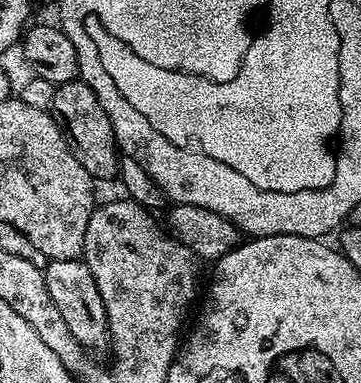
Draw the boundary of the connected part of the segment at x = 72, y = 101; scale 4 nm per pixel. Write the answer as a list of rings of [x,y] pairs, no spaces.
[[[82,80],[62,83],[55,86],[51,115],[61,129],[70,151],[75,159],[85,167],[94,179],[117,176],[121,154],[116,144],[116,133],[112,130],[106,111],[102,111],[102,103],[98,103],[98,95]]]

